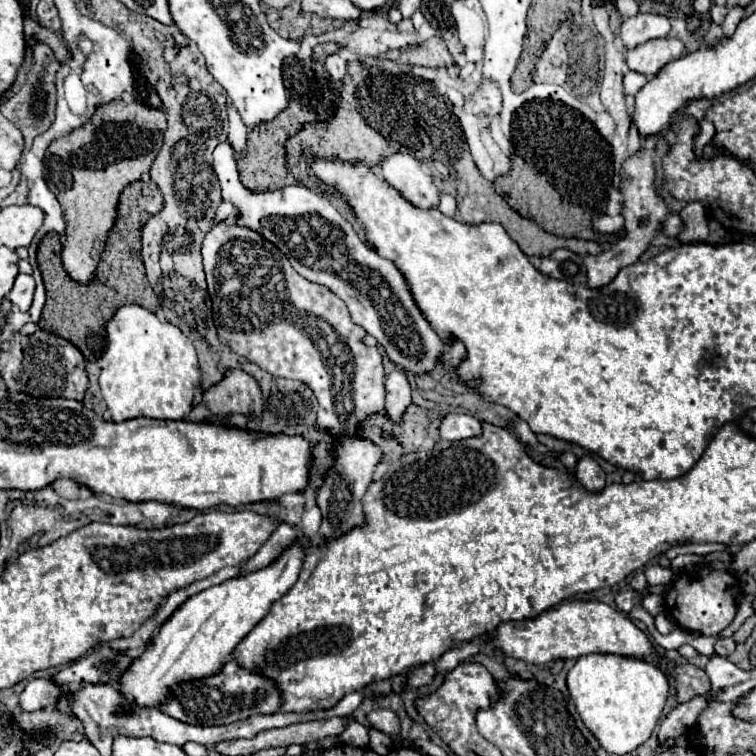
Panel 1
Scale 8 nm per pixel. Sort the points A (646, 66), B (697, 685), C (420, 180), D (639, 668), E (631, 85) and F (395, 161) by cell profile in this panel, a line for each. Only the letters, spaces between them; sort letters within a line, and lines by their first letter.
A
B
C F
D
E

